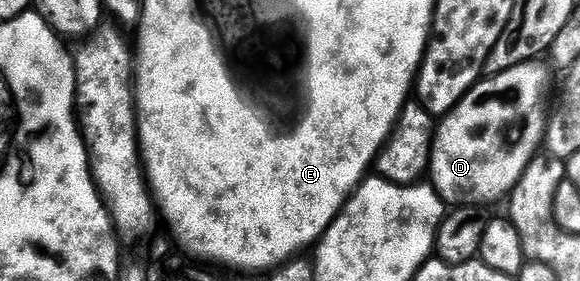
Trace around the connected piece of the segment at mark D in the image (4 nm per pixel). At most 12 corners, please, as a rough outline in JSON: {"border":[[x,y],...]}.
{"border":[[550,67],[482,77],[429,169],[457,208],[508,199],[546,137]]}

